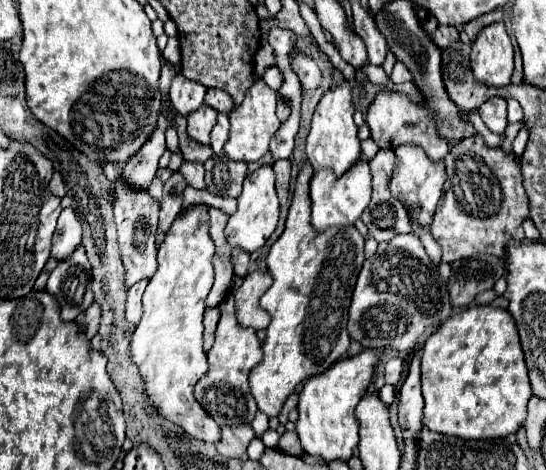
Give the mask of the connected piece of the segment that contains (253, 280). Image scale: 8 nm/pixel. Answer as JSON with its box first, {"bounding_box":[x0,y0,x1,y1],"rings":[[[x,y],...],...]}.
{"bounding_box":[234,270,272,330],"rings":[[[254,270],[244,276],[244,282],[238,290],[234,290],[236,300],[236,318],[242,326],[250,326],[254,330],[268,328],[270,314],[260,308],[260,296],[272,286],[272,276],[268,272]]]}

